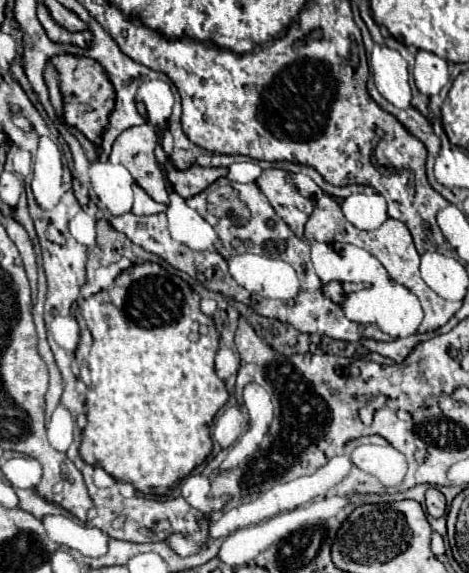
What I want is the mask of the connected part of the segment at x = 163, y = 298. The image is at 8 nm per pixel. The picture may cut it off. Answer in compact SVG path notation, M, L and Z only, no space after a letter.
M150 262L120 272L110 290L100 290L82 300L74 316L80 326L80 344L76 348L80 378L90 388L86 396L88 424L82 430L80 444L82 460L104 468L116 480L130 482L138 492L166 494L212 452L208 428L214 414L228 400L228 390L214 372L220 336L212 318L202 314L200 298L192 294L188 282Z

